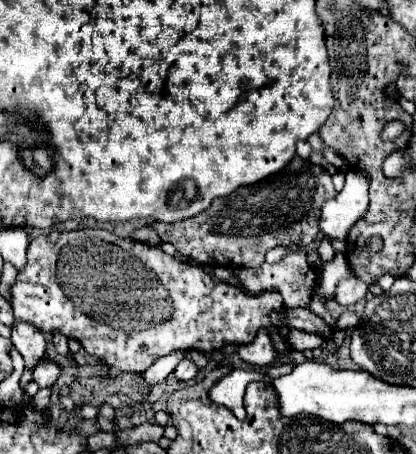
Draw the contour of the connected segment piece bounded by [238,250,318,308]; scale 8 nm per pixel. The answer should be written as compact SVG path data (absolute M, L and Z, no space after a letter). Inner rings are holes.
M296 250L296 252L288 254L278 264L262 264L260 268L240 268L238 278L250 294L260 294L264 290L280 292L282 298L284 298L286 308L308 308L308 304L312 300L312 294L314 294L314 288L316 288L316 282L318 282L318 274L306 262L304 250Z

